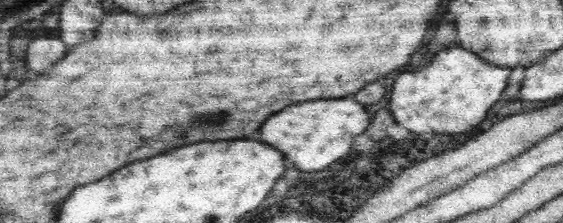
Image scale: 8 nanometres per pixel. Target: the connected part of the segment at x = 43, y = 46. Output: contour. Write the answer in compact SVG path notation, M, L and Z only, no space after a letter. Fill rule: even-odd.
M39 37L27 49L27 67L45 73L55 61L67 55L67 47L59 37Z

